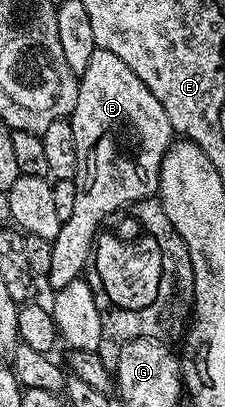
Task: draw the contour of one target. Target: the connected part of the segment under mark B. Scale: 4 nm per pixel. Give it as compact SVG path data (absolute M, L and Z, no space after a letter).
M96 47L85 73L79 76L77 105L69 118L73 125L73 138L77 140L77 173L74 177L77 201L73 205L73 217L64 219L57 237L51 240L53 258L45 279L46 282L51 282L52 292L65 289L65 285L81 278L84 274L83 266L86 263L88 266L92 258L95 240L104 226L102 223L114 211L127 206L130 208L142 199L152 198L158 192L161 161L173 142L171 122L165 109L161 109L161 101L149 93L145 81L141 81L133 69L129 69L121 57L109 53L109 49Z

